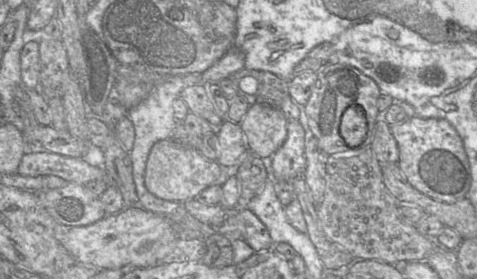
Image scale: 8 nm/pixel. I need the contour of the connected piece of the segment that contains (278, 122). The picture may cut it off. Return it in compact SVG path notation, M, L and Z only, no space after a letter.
M250 105L239 123L247 150L260 158L271 158L287 137L287 118L269 105Z

